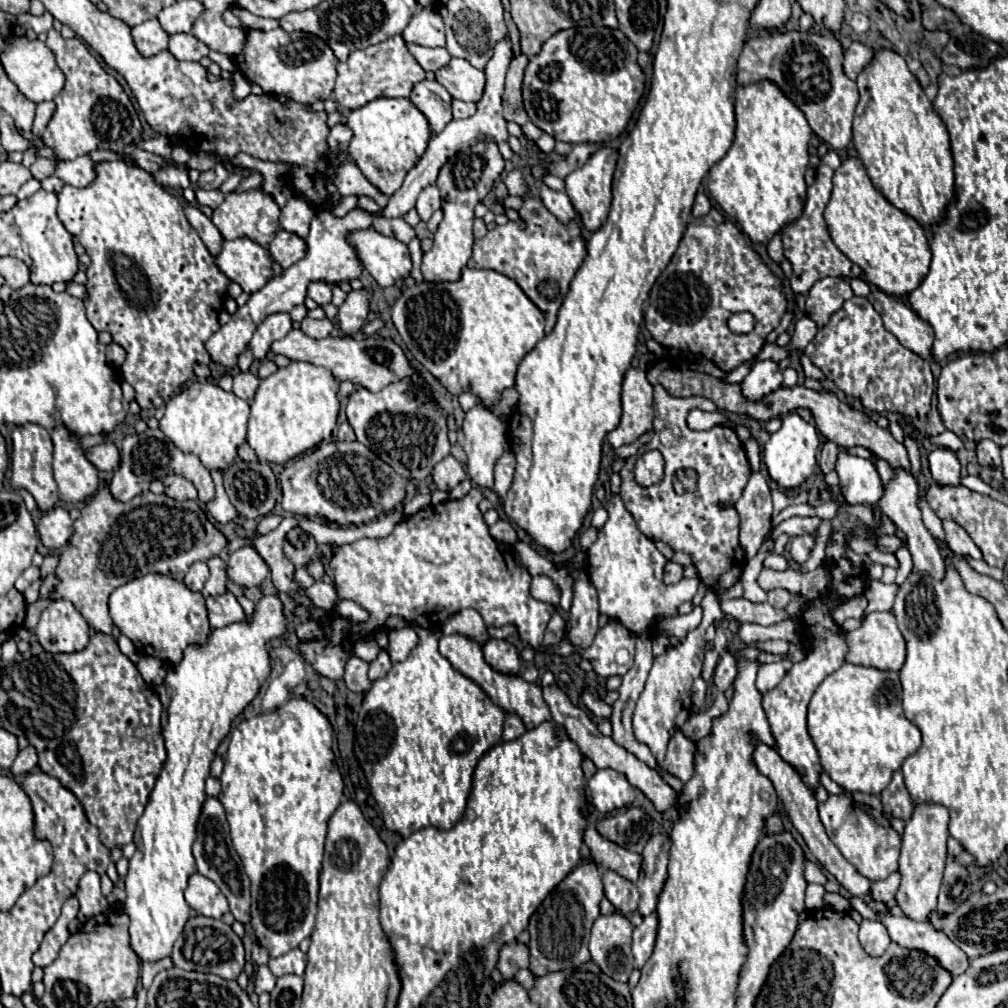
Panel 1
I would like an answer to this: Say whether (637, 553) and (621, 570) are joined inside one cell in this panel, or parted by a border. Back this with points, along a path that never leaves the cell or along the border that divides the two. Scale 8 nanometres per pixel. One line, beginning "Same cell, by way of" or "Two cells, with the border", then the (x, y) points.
Same cell, by way of (635, 573)

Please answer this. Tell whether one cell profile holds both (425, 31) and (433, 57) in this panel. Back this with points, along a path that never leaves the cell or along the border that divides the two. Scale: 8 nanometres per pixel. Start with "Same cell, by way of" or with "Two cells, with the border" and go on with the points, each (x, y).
Two cells, with the border (407, 43), (413, 42), (414, 44), (419, 44), (420, 46), (428, 48), (446, 47)

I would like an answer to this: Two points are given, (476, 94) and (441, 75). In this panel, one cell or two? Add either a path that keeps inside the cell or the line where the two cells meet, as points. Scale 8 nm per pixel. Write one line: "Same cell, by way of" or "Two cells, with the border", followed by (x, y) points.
Same cell, by way of (463, 84)

